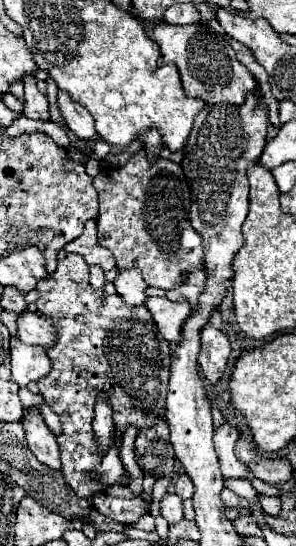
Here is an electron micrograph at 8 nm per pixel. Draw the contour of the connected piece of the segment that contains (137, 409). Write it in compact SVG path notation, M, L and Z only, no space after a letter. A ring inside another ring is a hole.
M67 254L63 260L59 260L55 274L51 274L47 280L41 280L37 284L37 310L53 320L53 326L59 334L59 340L53 348L47 350L53 368L47 376L43 376L37 386L39 394L45 398L45 402L51 406L51 410L61 418L63 434L57 438L59 450L61 450L61 462L63 462L63 476L67 478L67 484L81 496L91 498L97 492L103 492L107 486L117 484L117 480L125 474L125 468L117 456L119 448L111 446L111 450L101 456L97 450L97 440L93 436L93 404L99 396L107 396L113 406L113 420L115 430L119 434L125 432L127 426L135 428L147 428L153 426L159 418L165 416L165 398L167 398L167 382L169 382L169 358L171 358L171 346L165 338L161 338L159 330L155 330L155 322L151 318L151 312L147 306L127 306L119 294L109 296L103 290L91 288L87 282L89 272L83 272L83 258L79 254ZM89 472L95 472L99 478L89 478Z

